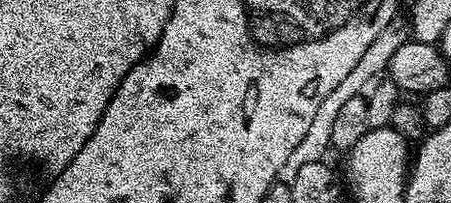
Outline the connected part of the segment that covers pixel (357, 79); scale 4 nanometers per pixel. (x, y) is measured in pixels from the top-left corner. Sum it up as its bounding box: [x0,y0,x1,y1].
[278,25,407,183]

